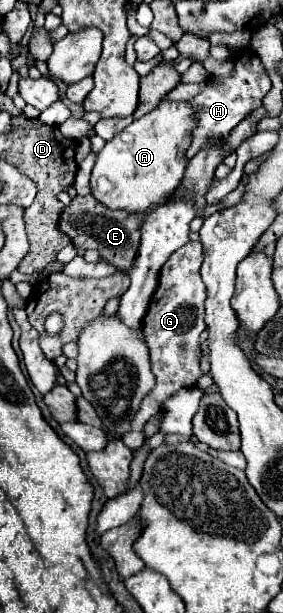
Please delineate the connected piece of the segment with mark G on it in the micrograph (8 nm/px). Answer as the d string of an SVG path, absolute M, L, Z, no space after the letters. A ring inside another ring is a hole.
M190 241L190 245L180 247L172 257L164 263L158 287L152 295L148 313L142 321L142 335L146 347L150 351L150 365L156 377L156 385L148 397L140 403L140 409L132 421L132 431L122 437L122 441L136 451L144 443L142 427L144 423L158 413L160 403L174 395L180 387L194 387L196 379L202 375L200 369L200 333L204 331L204 297L206 289L200 279L200 265L202 265L202 245L198 241Z

